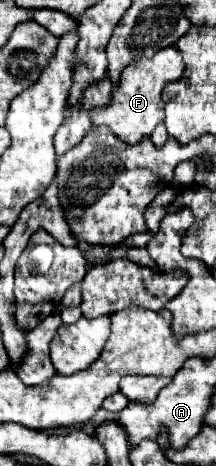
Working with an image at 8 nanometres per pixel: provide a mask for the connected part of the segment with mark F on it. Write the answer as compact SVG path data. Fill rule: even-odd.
M172 47L160 49L152 59L136 59L128 65L128 69L122 71L120 85L114 87L112 103L104 109L96 109L92 113L92 123L96 125L108 125L114 135L128 143L142 141L144 137L150 137L154 127L164 121L164 103L162 103L162 89L172 83L180 81L184 75L184 63L180 57L180 51Z

